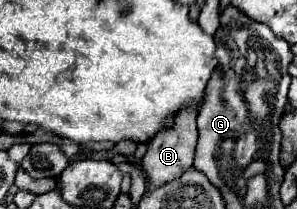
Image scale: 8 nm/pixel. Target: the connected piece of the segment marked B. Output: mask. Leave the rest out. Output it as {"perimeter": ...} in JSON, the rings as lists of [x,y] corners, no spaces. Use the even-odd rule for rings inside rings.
{"perimeter":[[[182,109],[176,117],[176,123],[172,129],[168,131],[160,131],[148,145],[146,155],[142,157],[140,165],[142,171],[146,175],[146,193],[178,179],[184,171],[188,171],[192,167],[194,161],[194,149],[196,149],[196,139],[198,139],[198,131],[196,131],[196,109]]]}

